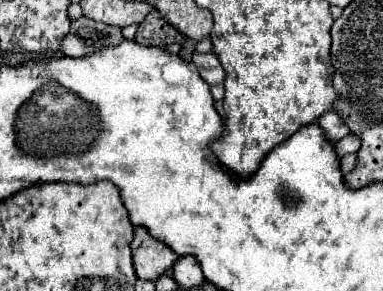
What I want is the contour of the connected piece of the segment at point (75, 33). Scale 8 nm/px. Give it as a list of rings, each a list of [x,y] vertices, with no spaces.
[[[79,17],[71,23],[71,31],[63,37],[61,51],[67,57],[83,57],[121,41],[123,35],[119,27],[109,27],[105,23],[95,23],[87,17]]]

